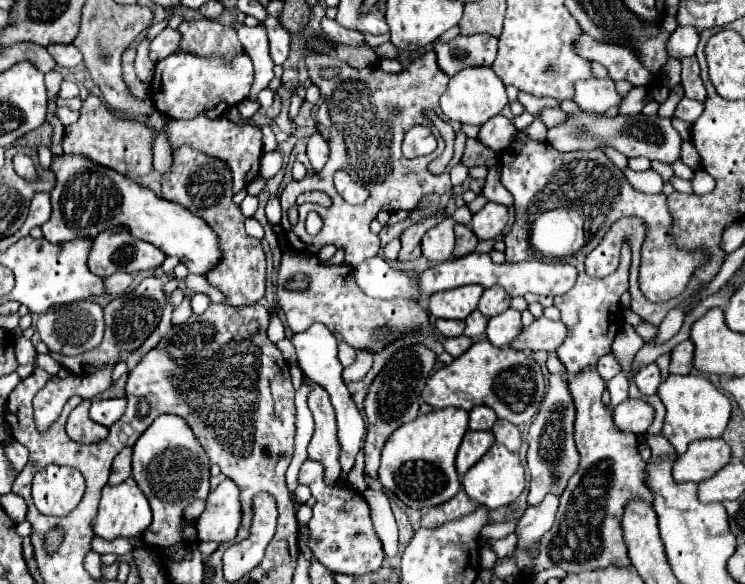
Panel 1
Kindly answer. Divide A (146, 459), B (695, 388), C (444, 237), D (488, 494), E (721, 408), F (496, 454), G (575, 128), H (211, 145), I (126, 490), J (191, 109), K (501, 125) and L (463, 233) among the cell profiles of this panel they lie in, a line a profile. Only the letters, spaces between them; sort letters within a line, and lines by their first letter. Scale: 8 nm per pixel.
A
B E
C
D F
G
H
I
J
K
L

